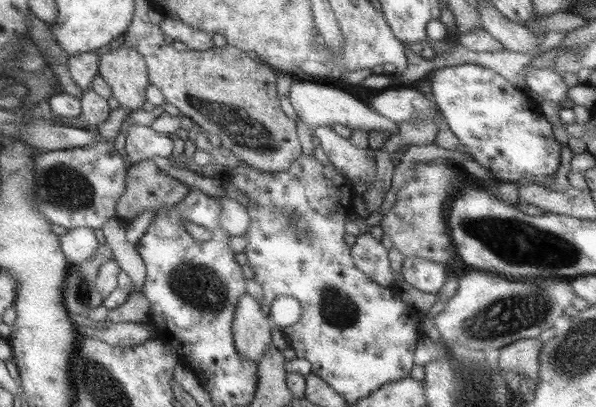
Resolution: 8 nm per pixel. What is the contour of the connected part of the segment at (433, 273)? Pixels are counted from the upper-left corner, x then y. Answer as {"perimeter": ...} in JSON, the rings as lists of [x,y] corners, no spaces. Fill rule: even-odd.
{"perimeter":[[[414,256],[404,259],[401,271],[406,282],[420,292],[438,294],[440,289],[446,288],[448,273],[446,273],[442,264]]]}

